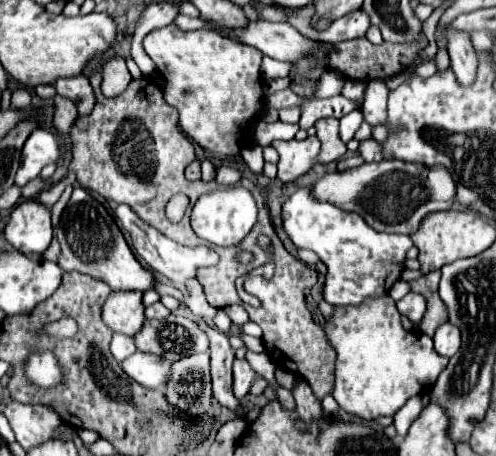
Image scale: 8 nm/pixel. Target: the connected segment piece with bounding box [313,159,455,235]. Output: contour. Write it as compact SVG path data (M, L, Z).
M385 159L381 163L363 163L361 167L347 169L347 171L341 171L341 173L339 171L327 173L323 179L319 179L313 185L313 193L315 193L317 199L329 201L329 203L337 205L339 209L355 211L375 231L381 231L381 233L405 233L405 235L415 233L427 215L431 215L435 211L447 211L455 203L455 199L451 199L451 201L431 201L427 191L421 189L421 165L401 161L401 159Z

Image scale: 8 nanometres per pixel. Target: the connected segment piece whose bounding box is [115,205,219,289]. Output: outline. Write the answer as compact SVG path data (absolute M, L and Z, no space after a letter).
M119 205L119 207L115 209L115 215L117 215L117 219L123 223L123 227L129 231L131 241L133 241L133 251L135 251L155 273L165 275L171 283L175 283L175 285L181 287L181 289L185 289L187 281L191 281L191 279L197 277L197 267L213 265L213 263L219 259L219 257L215 255L215 251L211 251L211 249L207 249L207 247L195 247L195 249L193 249L193 247L183 247L183 245L171 241L169 237L165 237L163 233L159 233L155 227L143 223L143 221L131 211L131 207L127 207L127 205Z

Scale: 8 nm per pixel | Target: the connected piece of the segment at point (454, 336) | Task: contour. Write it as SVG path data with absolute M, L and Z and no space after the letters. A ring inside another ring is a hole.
M443 323L437 331L435 331L435 351L443 357L453 357L459 347L461 347L461 335L459 329L451 327L451 323Z

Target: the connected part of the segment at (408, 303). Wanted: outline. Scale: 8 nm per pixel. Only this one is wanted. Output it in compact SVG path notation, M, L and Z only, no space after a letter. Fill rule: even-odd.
M407 293L401 301L397 301L397 309L401 315L409 317L413 323L419 323L427 311L427 301L419 293Z

